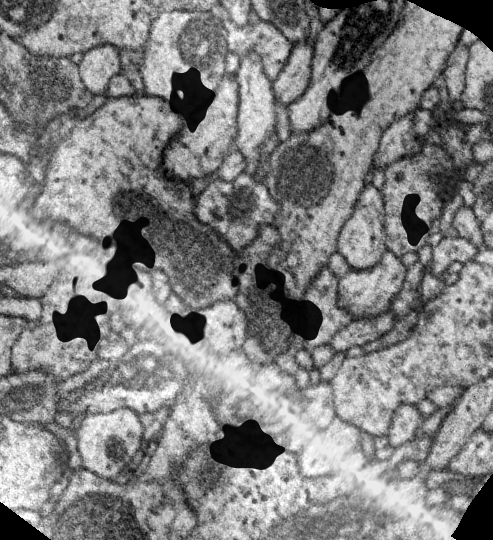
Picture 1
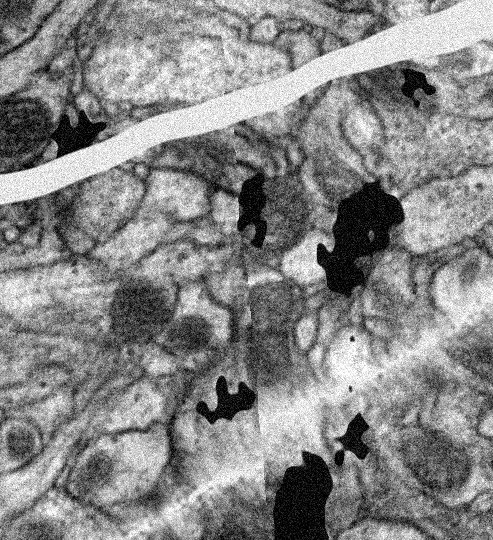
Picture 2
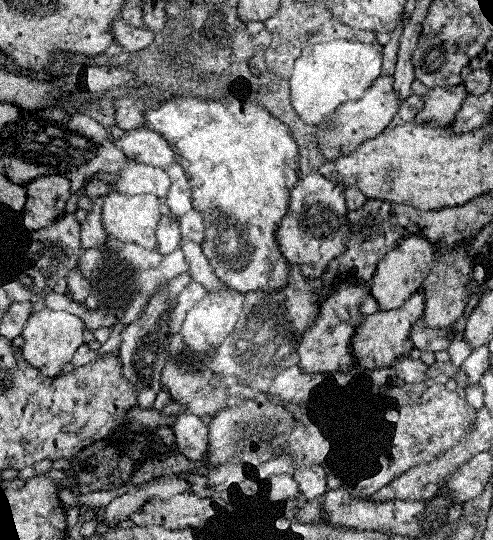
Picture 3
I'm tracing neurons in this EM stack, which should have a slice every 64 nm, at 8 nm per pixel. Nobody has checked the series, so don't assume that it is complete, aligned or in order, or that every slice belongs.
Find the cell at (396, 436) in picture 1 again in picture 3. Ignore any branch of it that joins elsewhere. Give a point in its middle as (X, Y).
(311, 481)

